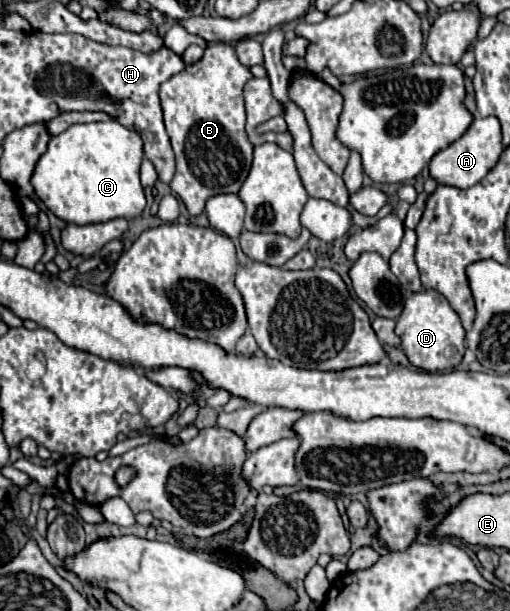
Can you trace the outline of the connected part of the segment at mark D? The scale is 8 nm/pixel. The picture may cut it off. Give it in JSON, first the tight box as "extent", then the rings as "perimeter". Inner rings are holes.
{"extent":[396,291,466,371],"perimeter":[[[418,291],[406,299],[404,311],[396,323],[396,335],[402,341],[400,349],[406,353],[408,361],[424,371],[454,369],[462,361],[466,349],[466,331],[460,323],[458,313],[436,291]]]}

